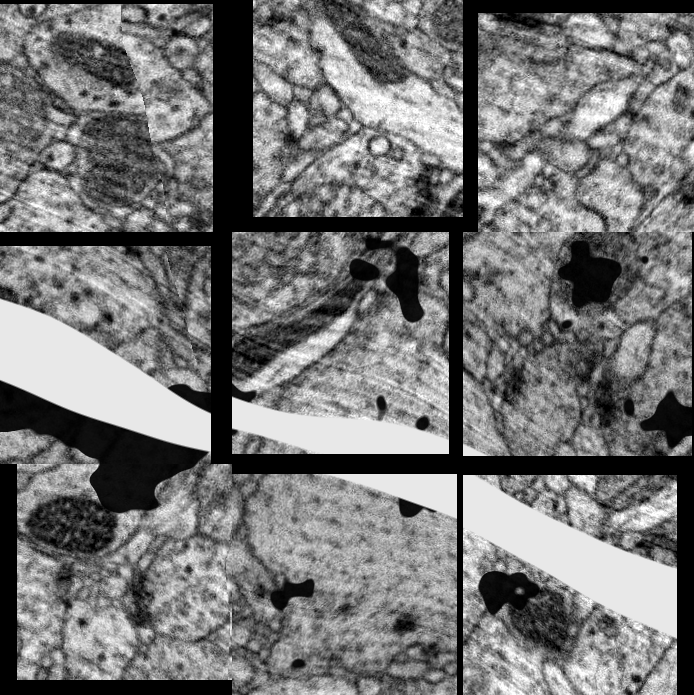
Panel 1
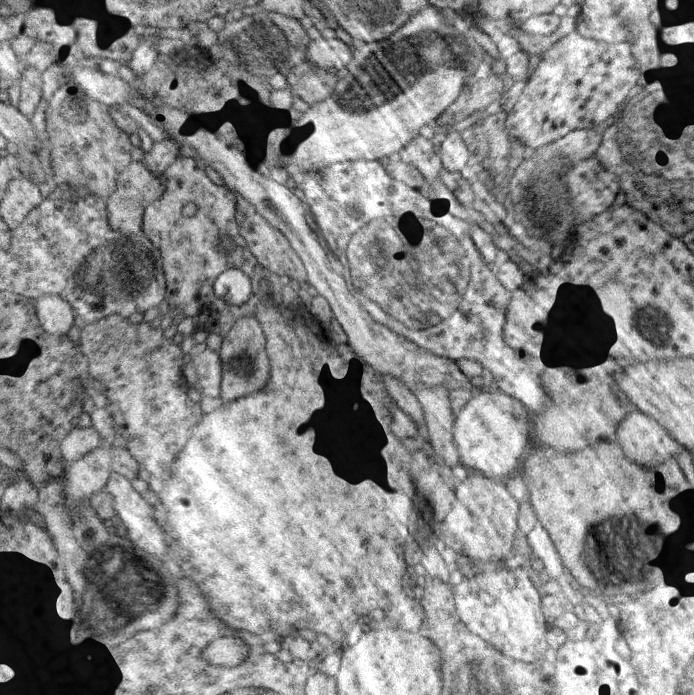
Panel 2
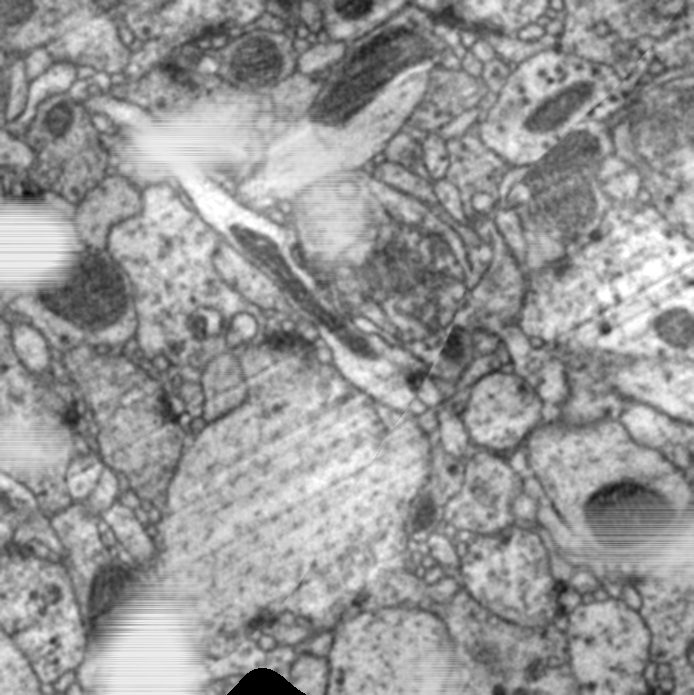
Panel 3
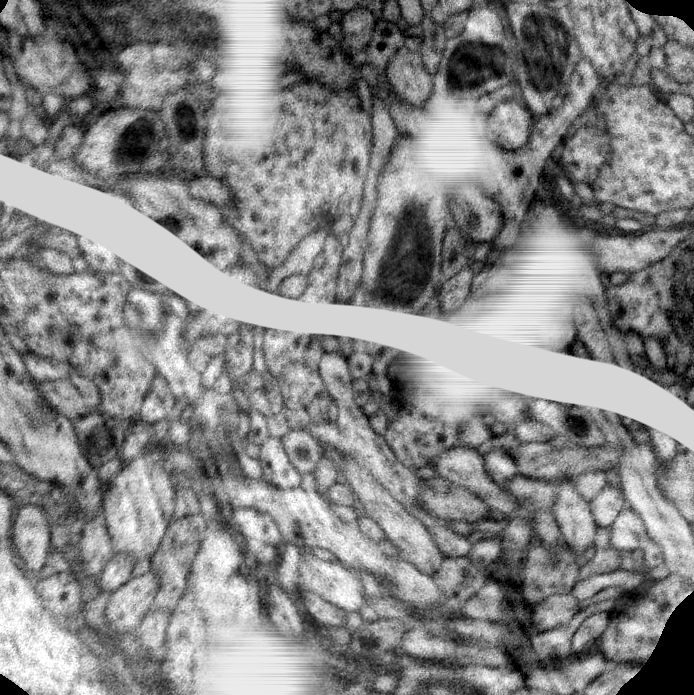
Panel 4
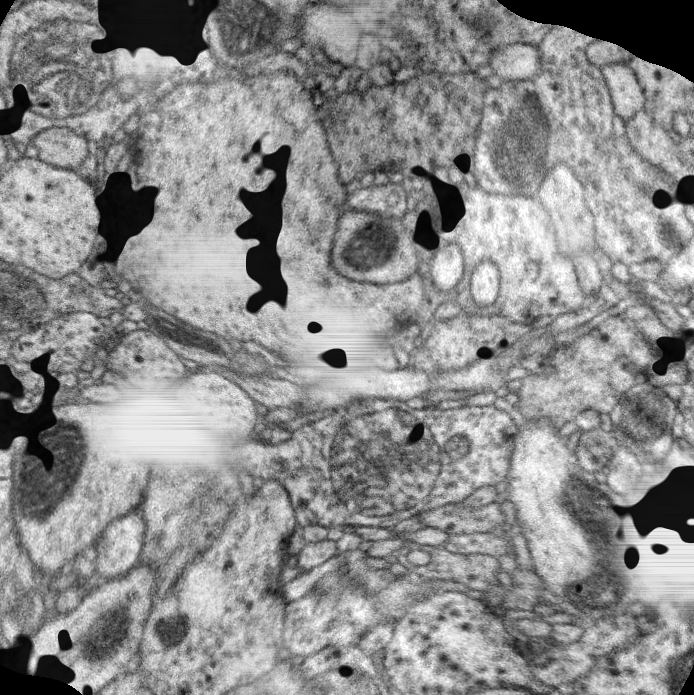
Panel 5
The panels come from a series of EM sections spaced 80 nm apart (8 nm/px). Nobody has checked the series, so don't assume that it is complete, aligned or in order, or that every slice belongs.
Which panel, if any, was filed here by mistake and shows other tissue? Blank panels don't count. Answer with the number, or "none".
4

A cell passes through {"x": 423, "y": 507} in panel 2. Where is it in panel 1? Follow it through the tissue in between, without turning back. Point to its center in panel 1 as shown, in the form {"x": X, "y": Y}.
{"x": 256, "y": 587}

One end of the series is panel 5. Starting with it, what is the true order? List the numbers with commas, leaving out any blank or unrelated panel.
5, 2, 3, 1

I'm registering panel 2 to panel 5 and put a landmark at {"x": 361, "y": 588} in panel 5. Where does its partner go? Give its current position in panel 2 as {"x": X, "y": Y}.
{"x": 539, "y": 188}

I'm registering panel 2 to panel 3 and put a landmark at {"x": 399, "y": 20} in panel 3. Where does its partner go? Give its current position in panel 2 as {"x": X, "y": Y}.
{"x": 427, "y": 24}

